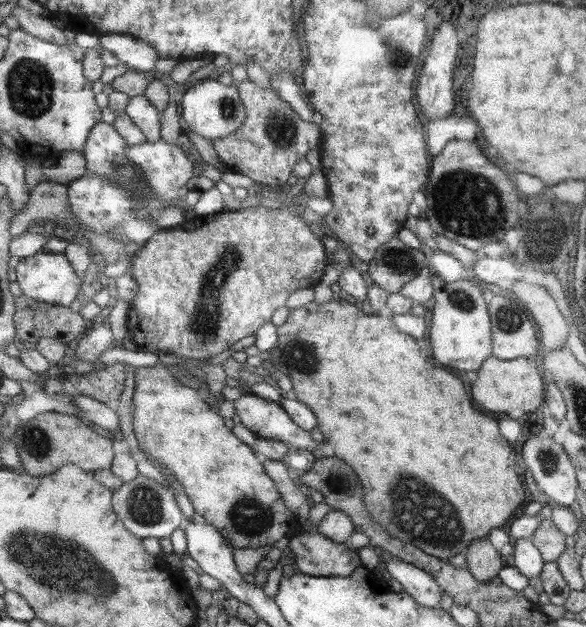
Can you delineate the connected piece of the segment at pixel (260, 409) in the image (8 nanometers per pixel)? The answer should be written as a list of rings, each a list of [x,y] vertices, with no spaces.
[[[252,391],[236,400],[234,410],[257,439],[282,442],[291,450],[314,451],[321,446],[288,415],[280,402],[262,399]]]

